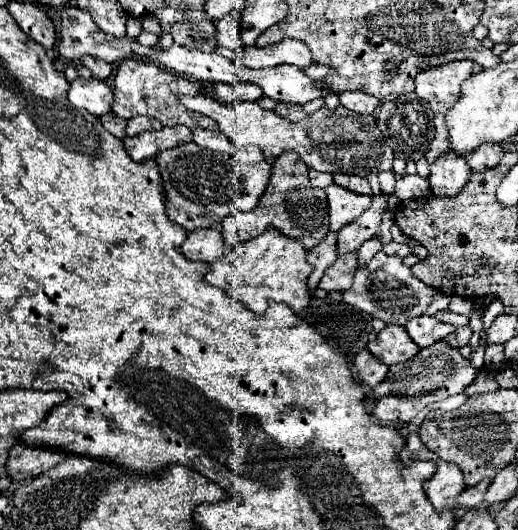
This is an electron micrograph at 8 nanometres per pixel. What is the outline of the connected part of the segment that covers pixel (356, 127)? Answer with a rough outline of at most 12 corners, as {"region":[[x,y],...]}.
{"region":[[179,95],[233,145],[315,171],[393,169],[371,115],[343,105],[293,123],[259,107]]}

